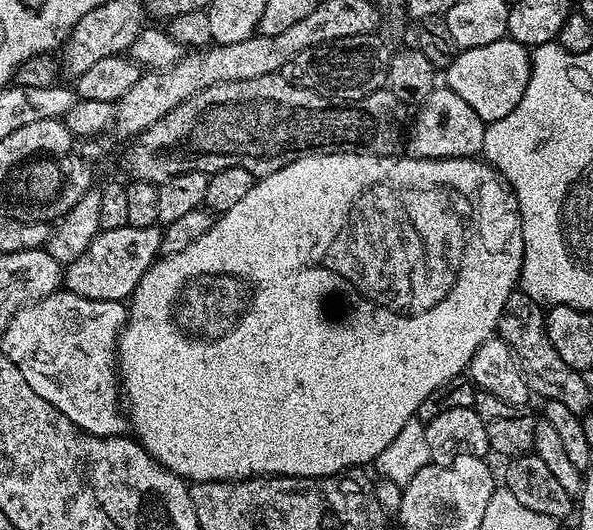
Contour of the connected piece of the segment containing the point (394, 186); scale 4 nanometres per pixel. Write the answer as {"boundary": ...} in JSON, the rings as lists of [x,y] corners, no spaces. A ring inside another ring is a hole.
{"boundary":[[[336,153],[335,155],[309,155],[292,161],[292,165],[284,165],[284,169],[276,169],[276,173],[261,176],[248,189],[244,201],[232,205],[232,209],[221,212],[215,218],[212,229],[204,233],[188,249],[180,249],[180,253],[172,253],[154,260],[154,264],[140,277],[132,298],[128,303],[126,326],[118,336],[118,362],[116,364],[120,376],[120,395],[124,400],[124,414],[143,449],[160,465],[164,465],[172,473],[190,483],[228,483],[231,479],[253,479],[272,475],[295,475],[296,477],[324,477],[337,475],[339,471],[361,468],[373,464],[380,453],[384,453],[387,445],[410,419],[417,416],[420,405],[424,405],[424,397],[440,385],[459,378],[469,368],[476,349],[485,339],[491,338],[498,330],[498,322],[502,316],[504,305],[515,294],[522,274],[524,261],[524,237],[522,222],[518,212],[518,203],[500,172],[494,170],[489,163],[478,157],[469,159],[416,159],[413,157],[395,157],[393,155],[357,155],[356,153]]]}

